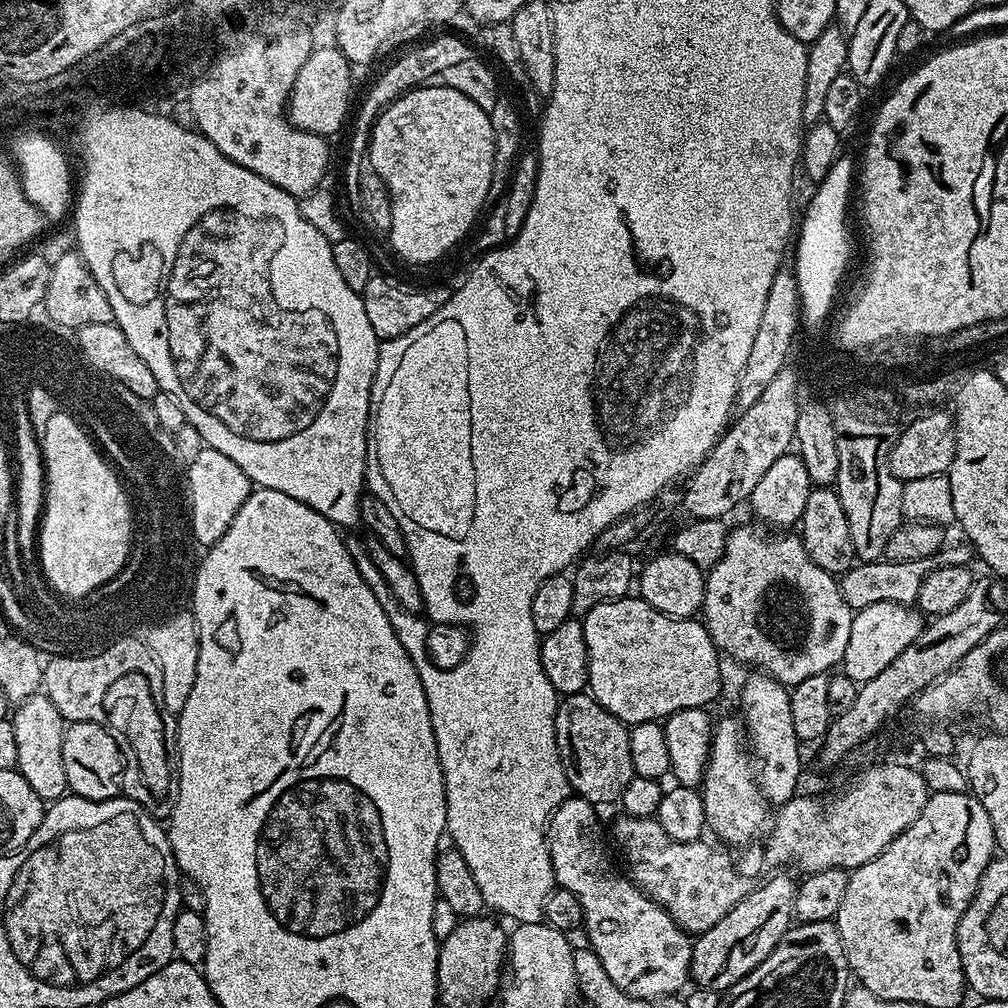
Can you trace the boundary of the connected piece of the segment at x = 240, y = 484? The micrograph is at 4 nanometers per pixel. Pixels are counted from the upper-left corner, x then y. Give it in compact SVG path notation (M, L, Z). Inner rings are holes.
M203 446L195 455L195 459L186 464L188 470L187 503L190 505L190 536L193 541L211 546L216 544L226 534L230 522L234 522L234 514L246 502L253 492L252 479L238 466L238 462L226 458L226 454Z

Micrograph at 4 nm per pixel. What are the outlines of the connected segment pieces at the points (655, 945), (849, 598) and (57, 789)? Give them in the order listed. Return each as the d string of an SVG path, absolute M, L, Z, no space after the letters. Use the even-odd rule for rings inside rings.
M569 798L560 803L558 810L548 820L548 849L556 883L578 898L584 915L582 928L583 931L588 931L587 947L598 956L614 985L632 990L635 984L648 984L646 996L650 1000L661 996L675 996L680 992L679 988L684 983L687 985L690 980L693 941L663 906L656 904L627 875L619 876L616 873L616 868L608 857L608 848L604 845L604 828L600 825L600 816L596 812L599 812L597 805L588 800Z
M960 543L956 546L945 545L934 556L926 559L915 559L912 562L898 562L881 558L877 561L861 561L852 566L841 575L839 579L840 592L848 608L854 612L872 606L875 602L890 601L895 604L911 605L915 603L922 580L930 570L942 565L966 566L972 558L972 550L969 545Z
M37 694L19 701L10 719L14 726L14 738L18 741L16 771L26 778L26 782L30 782L34 794L38 794L40 800L51 802L60 799L69 791L69 786L66 782L66 766L62 766L66 722L62 714L58 714L58 706L54 706L48 696Z

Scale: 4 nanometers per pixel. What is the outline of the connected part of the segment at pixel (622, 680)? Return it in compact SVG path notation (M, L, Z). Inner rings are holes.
M629 594L620 600L602 602L582 618L588 651L587 691L623 724L651 720L660 722L678 710L703 708L720 692L721 653L699 619L676 620L654 610L646 601Z

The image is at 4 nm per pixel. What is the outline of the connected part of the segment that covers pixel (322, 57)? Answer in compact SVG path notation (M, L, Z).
M313 47L310 58L306 58L302 70L298 70L298 78L294 78L294 86L288 99L286 111L294 127L332 138L348 116L348 103L352 100L352 72L353 65L348 63L339 48Z

